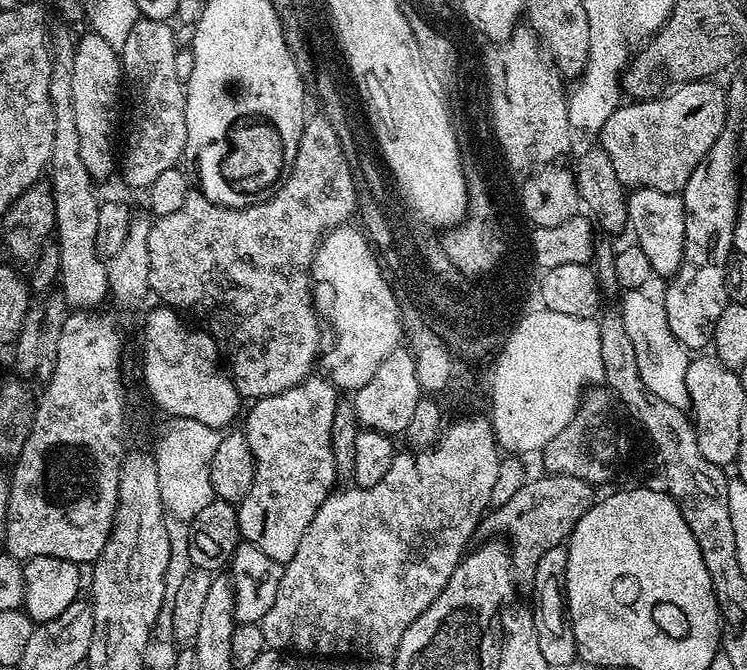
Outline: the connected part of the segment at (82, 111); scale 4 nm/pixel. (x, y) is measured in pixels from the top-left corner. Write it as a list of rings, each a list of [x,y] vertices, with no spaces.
[[[91,30],[85,31],[86,34],[83,37],[82,35],[77,39],[76,41],[76,53],[74,54],[74,122],[78,122],[78,139],[80,141],[80,145],[82,146],[82,162],[86,162],[86,170],[90,170],[90,174],[92,175],[92,179],[97,181],[97,182],[103,182],[104,179],[107,178],[108,175],[111,174],[112,172],[112,167],[115,166],[117,167],[118,164],[118,144],[116,148],[116,103],[119,102],[120,100],[120,84],[122,88],[122,69],[120,66],[120,57],[118,55],[118,50],[114,46],[110,46],[110,42],[106,42],[106,38],[102,38],[97,34],[97,32],[93,32]]]

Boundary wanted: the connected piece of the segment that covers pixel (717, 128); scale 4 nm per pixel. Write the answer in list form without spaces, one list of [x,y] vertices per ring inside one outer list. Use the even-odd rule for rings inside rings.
[[[711,79],[689,80],[681,83],[671,92],[665,91],[650,100],[632,100],[621,103],[620,107],[610,114],[606,120],[606,126],[602,126],[598,133],[598,144],[610,154],[610,162],[614,165],[614,171],[618,178],[629,189],[653,188],[663,192],[683,193],[690,174],[694,174],[694,166],[702,162],[714,142],[726,130],[724,124],[730,120],[728,110],[728,98],[723,87],[711,84]]]

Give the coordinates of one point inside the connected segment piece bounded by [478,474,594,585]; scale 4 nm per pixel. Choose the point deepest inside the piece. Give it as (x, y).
(542, 514)

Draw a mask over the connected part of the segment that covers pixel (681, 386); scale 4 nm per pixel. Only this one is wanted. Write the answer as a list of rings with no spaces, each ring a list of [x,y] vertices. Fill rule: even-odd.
[[[648,290],[625,291],[618,311],[622,322],[626,322],[626,331],[634,342],[634,354],[638,354],[638,374],[642,374],[642,382],[670,402],[670,406],[687,409],[689,407],[688,391],[686,390],[686,370],[690,359],[689,349],[674,338],[670,331],[670,322],[666,322],[666,310],[663,299],[651,296]]]

